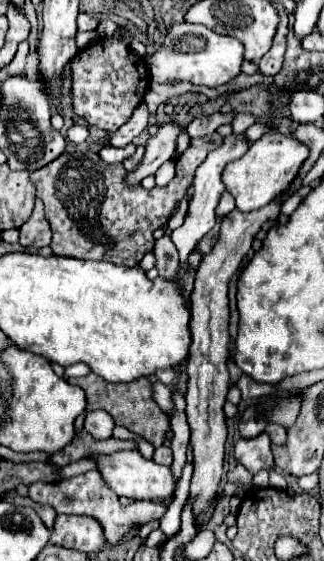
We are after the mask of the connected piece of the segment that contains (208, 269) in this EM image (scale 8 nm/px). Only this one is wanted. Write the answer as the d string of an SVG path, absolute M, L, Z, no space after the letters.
M272 200L268 206L254 210L254 212L240 212L240 210L232 210L224 220L222 220L222 228L218 234L218 242L212 248L210 254L206 254L198 266L196 272L196 282L194 282L194 292L192 292L192 320L190 320L190 334L192 334L192 344L190 344L190 354L188 354L188 362L186 362L186 374L188 374L188 388L186 388L186 416L188 416L188 424L192 430L192 438L190 438L190 446L194 452L194 476L190 482L190 498L192 498L192 506L194 506L194 514L198 514L196 518L196 528L200 530L202 524L206 524L214 512L214 498L218 494L218 482L222 476L222 460L224 460L224 442L226 442L226 418L224 418L224 402L226 402L226 394L228 394L228 386L230 386L230 374L228 374L228 344L230 344L230 334L228 334L228 284L230 278L234 276L234 272L238 270L238 266L242 264L242 258L250 252L252 240L254 236L262 230L262 226L270 220L278 220L280 214L280 202Z

